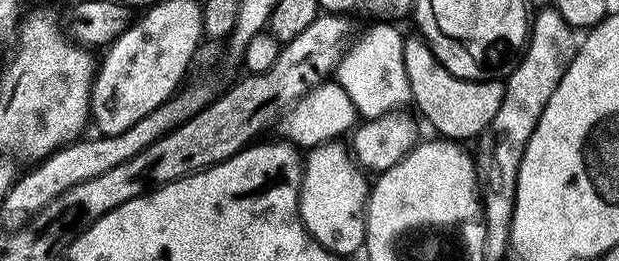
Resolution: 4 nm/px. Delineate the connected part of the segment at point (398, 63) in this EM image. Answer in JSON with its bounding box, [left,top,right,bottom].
[334,22,411,119]

